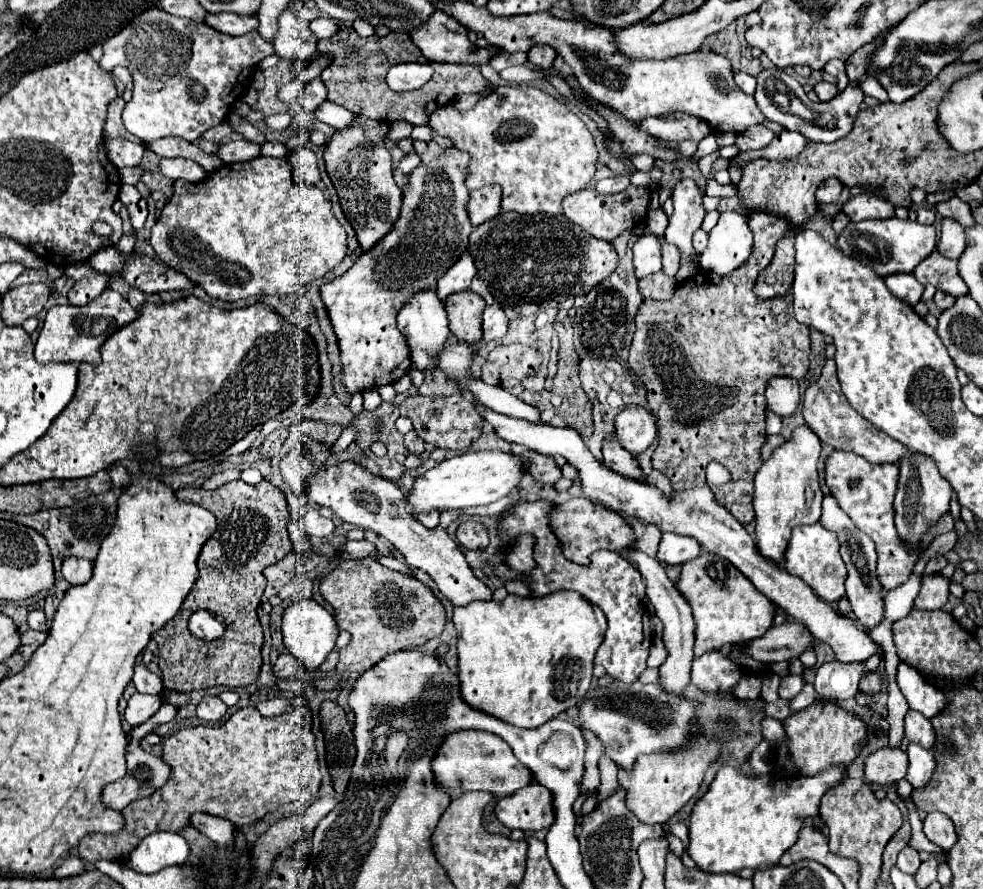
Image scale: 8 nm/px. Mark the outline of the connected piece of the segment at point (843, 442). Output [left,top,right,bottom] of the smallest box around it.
[803,360,911,464]

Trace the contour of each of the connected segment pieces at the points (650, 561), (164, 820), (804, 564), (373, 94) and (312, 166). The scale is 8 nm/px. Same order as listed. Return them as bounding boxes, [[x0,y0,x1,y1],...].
[[623,546,695,696],[77,706,321,864],[783,522,847,602],[319,32,493,126],[289,148,319,184]]

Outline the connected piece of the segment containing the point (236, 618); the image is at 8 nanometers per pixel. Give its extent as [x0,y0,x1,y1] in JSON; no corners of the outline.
[155,480,293,692]

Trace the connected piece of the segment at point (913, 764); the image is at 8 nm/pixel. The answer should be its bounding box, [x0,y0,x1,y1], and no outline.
[907,742,935,788]

